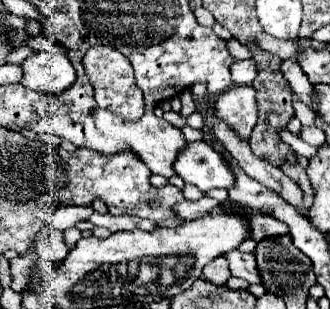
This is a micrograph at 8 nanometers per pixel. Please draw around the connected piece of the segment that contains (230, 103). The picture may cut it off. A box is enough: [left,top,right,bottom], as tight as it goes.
[216,86,258,140]

